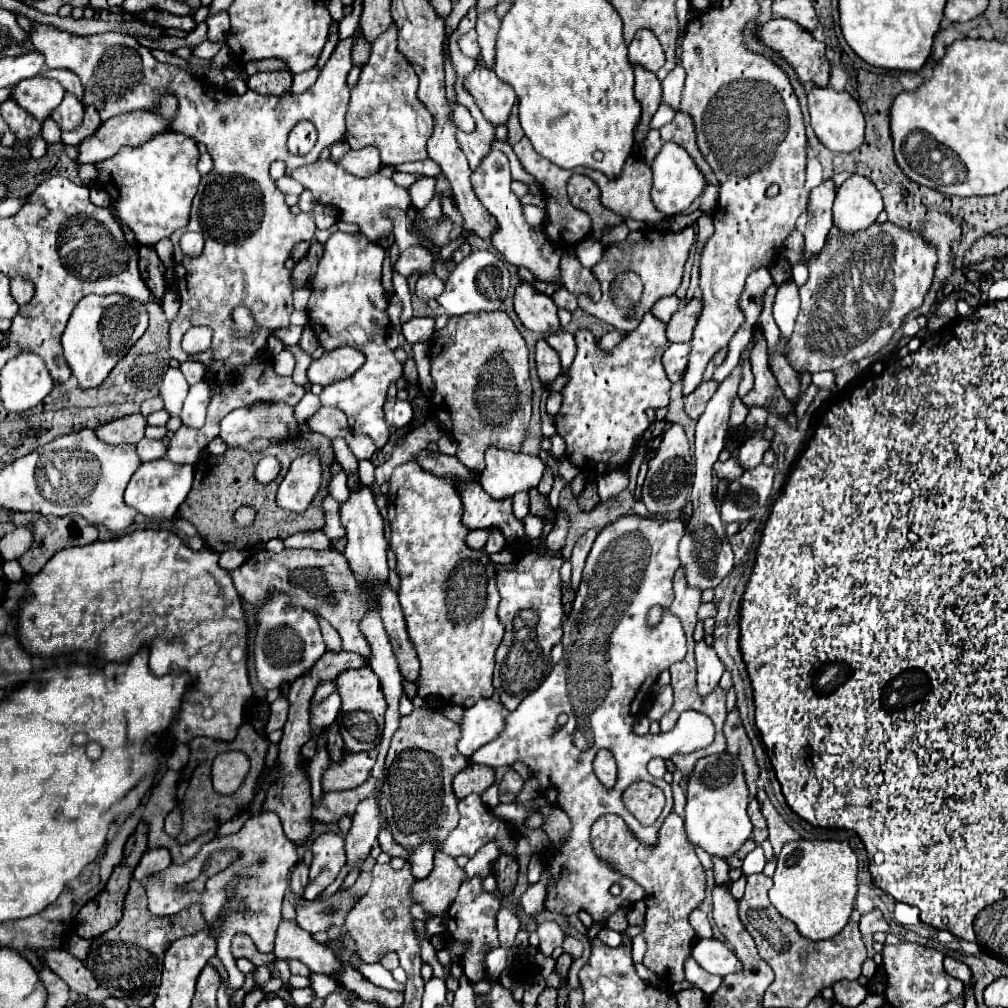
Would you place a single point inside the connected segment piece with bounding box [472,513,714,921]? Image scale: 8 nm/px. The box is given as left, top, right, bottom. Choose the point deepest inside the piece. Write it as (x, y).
(607, 645)

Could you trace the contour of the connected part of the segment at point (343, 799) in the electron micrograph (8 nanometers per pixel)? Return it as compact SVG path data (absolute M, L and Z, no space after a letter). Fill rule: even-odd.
M368 779L364 785L342 791L342 793L324 793L324 799L320 807L314 807L312 815L318 821L324 823L338 823L342 817L350 817L356 813L356 807L360 801L364 801L368 795L376 791L376 779Z

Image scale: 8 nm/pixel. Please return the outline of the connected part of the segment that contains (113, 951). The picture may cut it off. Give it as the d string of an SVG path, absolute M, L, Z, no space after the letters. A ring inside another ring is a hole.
M132 879L130 891L128 891L126 903L124 903L122 919L118 921L116 927L112 927L104 935L98 935L96 939L92 939L92 945L90 945L84 965L92 971L94 979L106 991L106 995L118 997L118 999L130 997L130 999L138 1001L160 985L164 951L176 939L174 934L178 934L178 938L181 938L185 935L198 933L204 927L206 927L206 923L204 923L204 915L200 915L200 907L184 907L184 911L180 911L172 917L152 915L148 911L148 897L146 897L144 883ZM176 921L184 921L184 926L180 926L183 922ZM154 929L162 931L162 939L148 941L148 933Z

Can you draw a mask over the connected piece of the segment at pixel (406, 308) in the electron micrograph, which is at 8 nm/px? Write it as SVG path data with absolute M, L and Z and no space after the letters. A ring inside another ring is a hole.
M393 271L392 281L395 294L400 299L403 305L401 322L404 323L406 321L409 321L413 317L412 298L409 291L407 278L397 273L396 271Z

